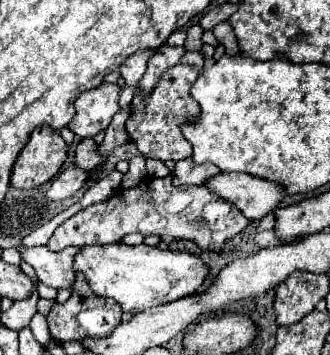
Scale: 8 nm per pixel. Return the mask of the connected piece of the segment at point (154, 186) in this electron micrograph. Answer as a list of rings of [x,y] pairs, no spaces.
[[[171,175],[163,179],[147,177],[133,189],[119,191],[107,201],[81,209],[55,229],[47,247],[51,251],[61,251],[69,245],[107,245],[119,243],[129,233],[141,233],[173,239],[191,239],[201,249],[221,249],[227,239],[235,237],[243,227],[249,225],[247,217],[243,217],[237,207],[219,199],[217,195],[211,195],[207,187],[175,187],[171,181]]]

